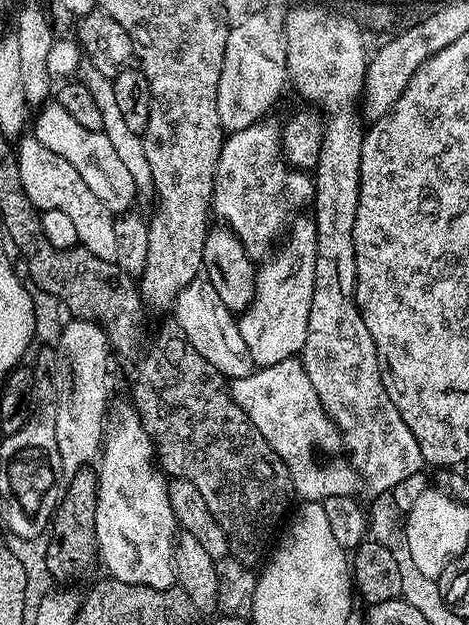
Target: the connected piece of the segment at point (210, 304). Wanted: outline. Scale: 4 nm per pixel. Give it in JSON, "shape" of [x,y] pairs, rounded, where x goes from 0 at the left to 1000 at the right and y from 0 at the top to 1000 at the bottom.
{"shape":[[[420,443],[405,450],[405,456],[397,456],[397,462],[388,462],[388,469],[375,472],[373,504],[373,522],[382,523],[397,547],[422,558],[422,565],[431,565],[431,571],[439,571],[439,578],[456,584],[469,600],[505,608],[537,598],[542,582],[525,558],[525,546],[516,546],[505,506],[490,494],[482,494],[482,488],[473,488],[465,467],[443,446]]]}

